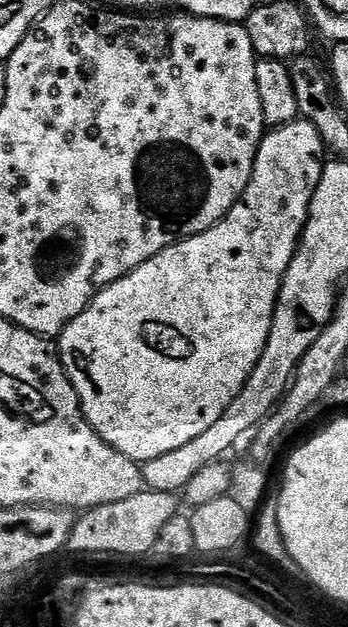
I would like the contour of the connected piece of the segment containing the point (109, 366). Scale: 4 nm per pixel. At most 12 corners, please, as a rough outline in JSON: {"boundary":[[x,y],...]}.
{"boundary":[[273,127],[215,226],[56,342],[139,464],[224,416],[268,344],[324,147]]}

